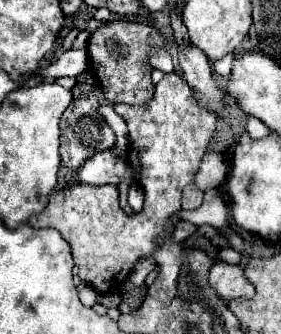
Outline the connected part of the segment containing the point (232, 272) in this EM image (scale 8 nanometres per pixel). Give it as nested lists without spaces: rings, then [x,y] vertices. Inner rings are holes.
[[[218,259],[210,267],[210,285],[226,299],[234,297],[252,297],[254,295],[254,285],[246,279],[244,269],[240,265],[230,265],[222,259]]]

